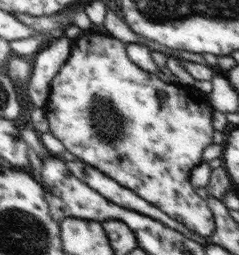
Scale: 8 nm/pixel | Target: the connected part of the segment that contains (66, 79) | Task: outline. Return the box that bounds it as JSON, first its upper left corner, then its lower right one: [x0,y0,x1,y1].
[44,30,216,237]

